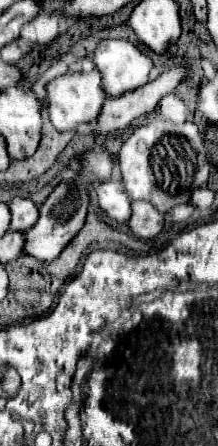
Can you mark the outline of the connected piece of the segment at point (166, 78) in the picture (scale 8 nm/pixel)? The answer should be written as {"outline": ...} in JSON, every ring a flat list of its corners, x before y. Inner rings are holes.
{"outline":[[178,65,156,77,152,83,146,83,126,95,108,99,102,105,102,111,96,119,96,129,94,133,112,133,118,129,126,129,132,119,138,119,140,115,152,113,158,105,158,101,174,93,178,83,188,75,186,65]]}

